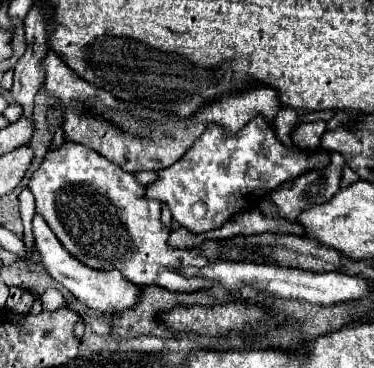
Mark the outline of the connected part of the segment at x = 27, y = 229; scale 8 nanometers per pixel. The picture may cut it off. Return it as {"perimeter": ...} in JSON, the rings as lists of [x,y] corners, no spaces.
{"perimeter":[[[29,188],[23,189],[18,198],[19,209],[24,226],[24,241],[30,249],[34,244],[31,221],[35,214],[35,198]]]}

